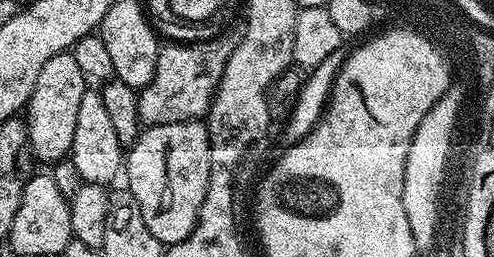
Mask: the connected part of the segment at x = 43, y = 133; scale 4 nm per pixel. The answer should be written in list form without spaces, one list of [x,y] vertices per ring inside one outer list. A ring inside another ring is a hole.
[[[72,52],[51,55],[35,79],[35,87],[29,96],[29,103],[23,113],[23,120],[29,132],[29,148],[36,160],[56,163],[64,161],[72,154],[75,139],[75,122],[79,102],[87,88],[87,78],[79,69]]]

